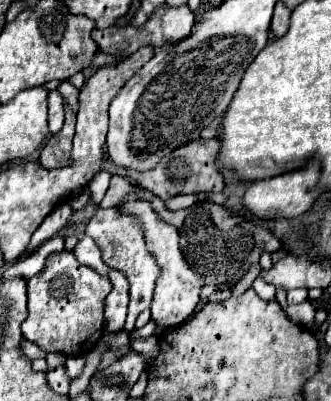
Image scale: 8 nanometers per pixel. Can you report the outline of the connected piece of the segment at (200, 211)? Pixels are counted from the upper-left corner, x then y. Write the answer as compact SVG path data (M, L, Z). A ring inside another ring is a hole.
M118 174L112 176L109 188L98 207L118 206L120 200L124 200L128 194L136 194L136 198L146 198L152 204L152 208L156 210L156 214L160 216L160 220L164 220L164 222L178 228L178 232L180 232L180 250L182 250L188 266L192 266L192 270L196 270L204 278L206 284L218 286L218 292L234 288L232 284L240 282L240 278L250 270L250 266L260 262L260 256L264 252L272 254L272 252L282 248L280 240L276 240L266 228L254 226L252 222L244 220L242 216L230 214L228 210L224 210L218 204L202 202L202 204L194 204L190 208L172 212L172 210L168 210L164 206L164 202L160 198L148 194L148 190L140 190L140 186L132 184L128 178L122 178ZM220 284L228 284L228 286L220 286Z

